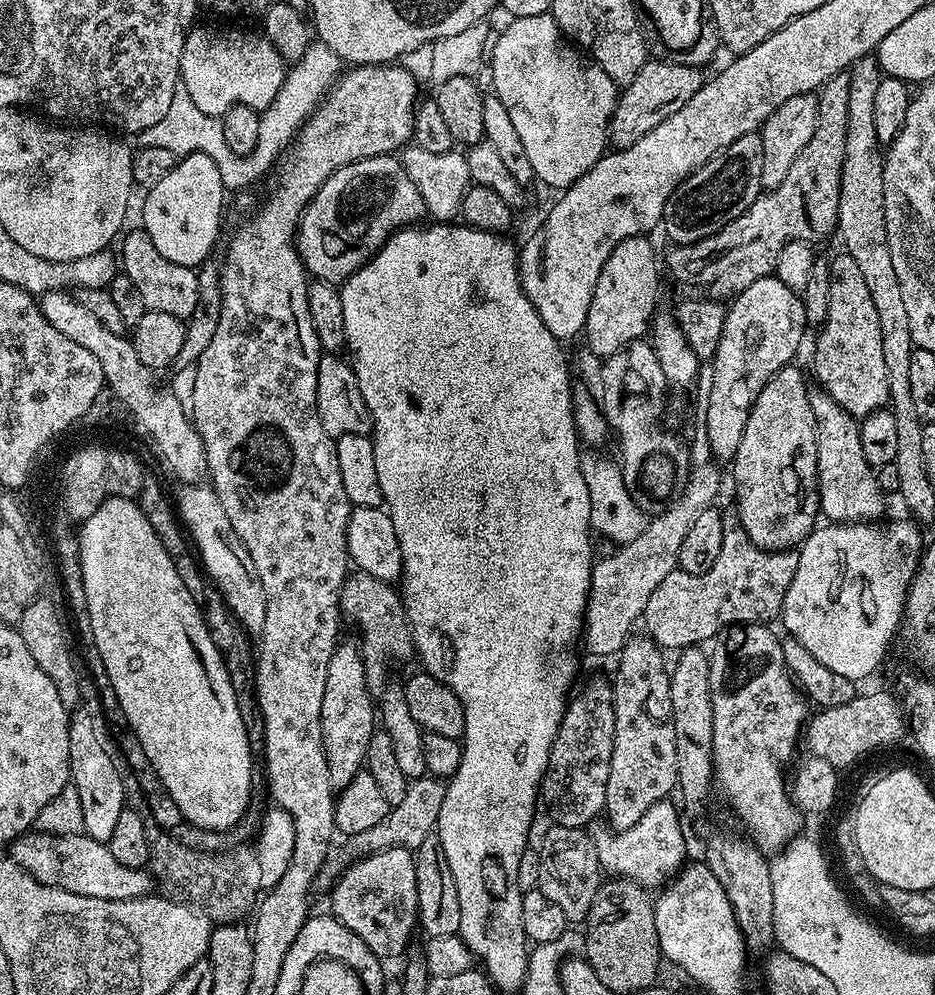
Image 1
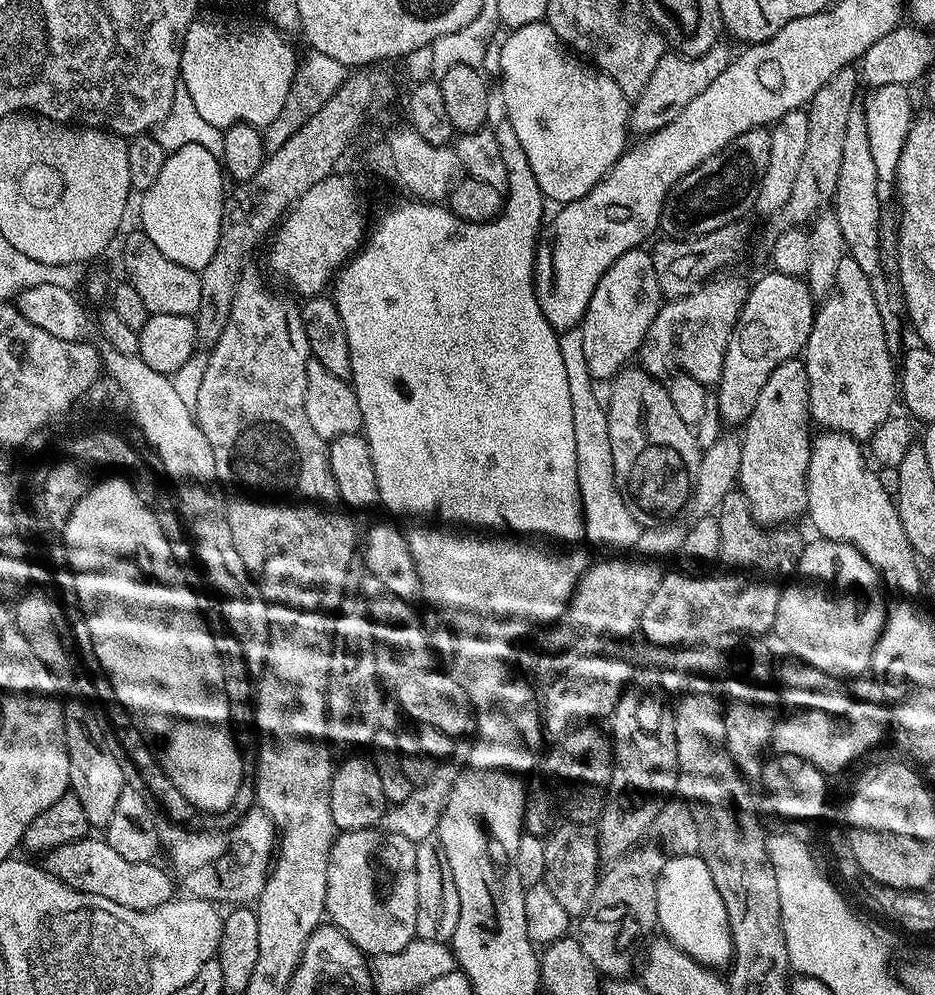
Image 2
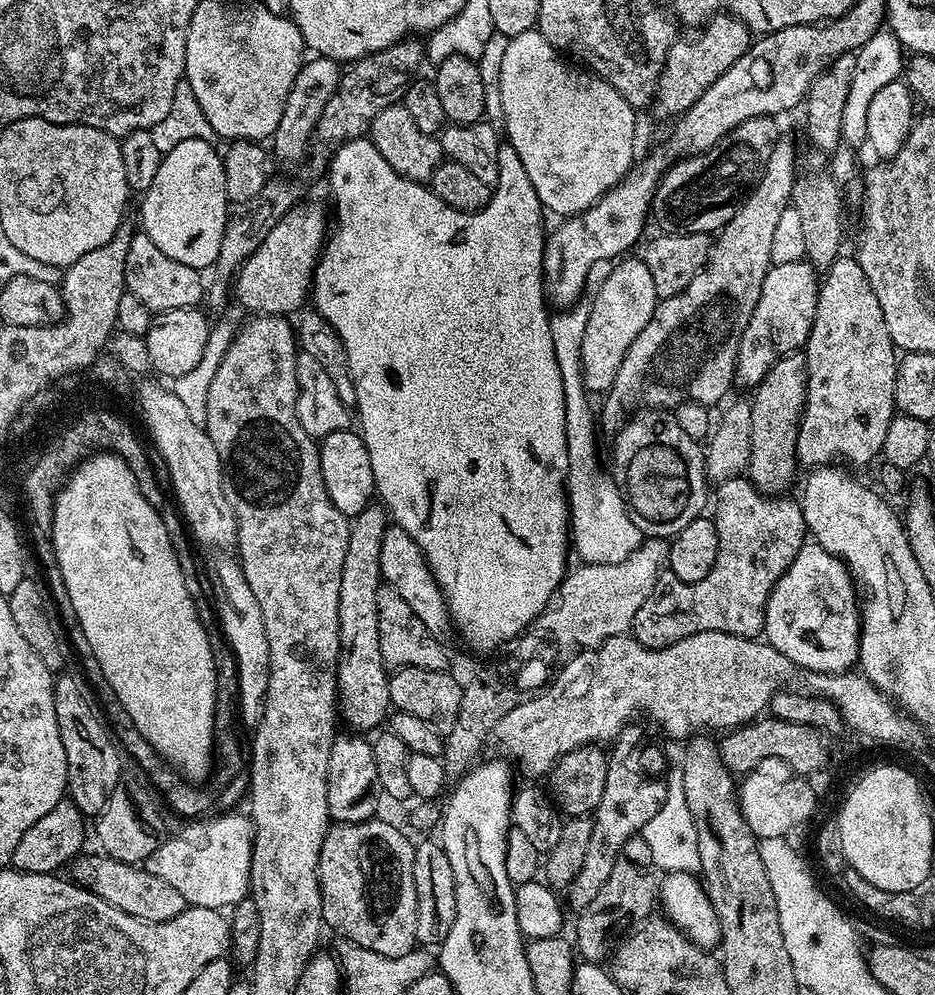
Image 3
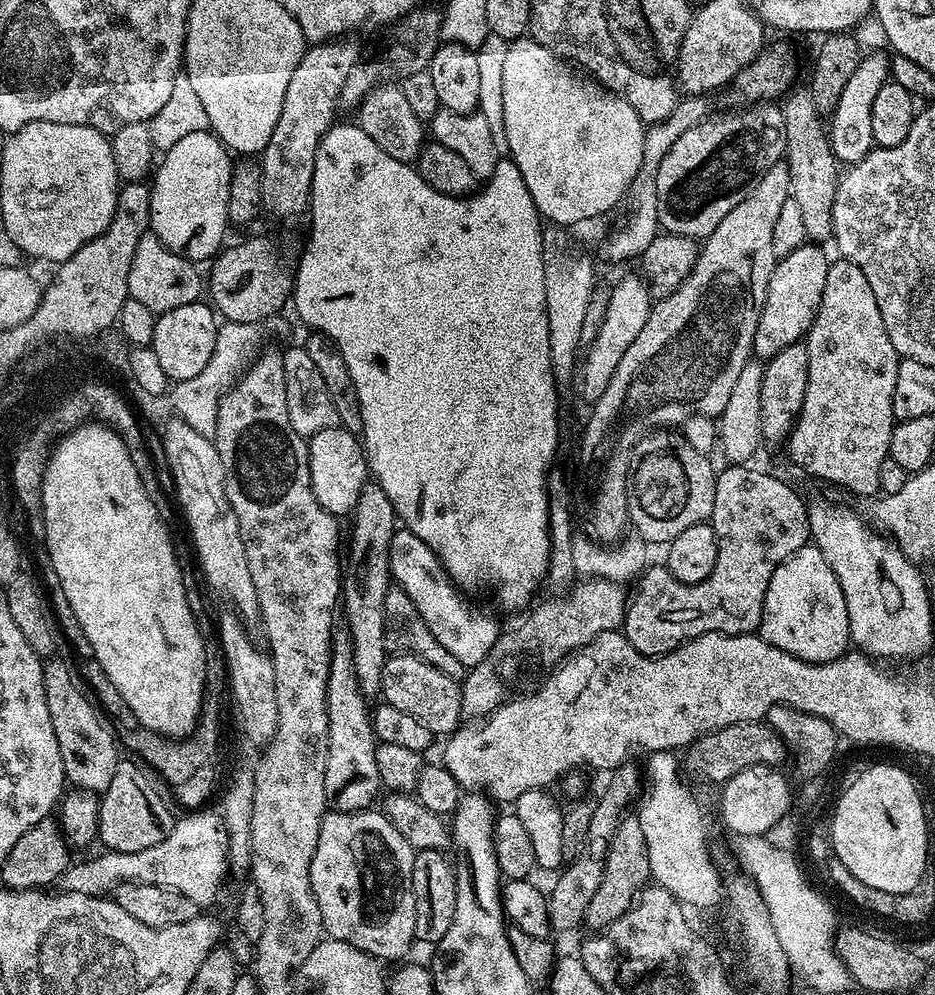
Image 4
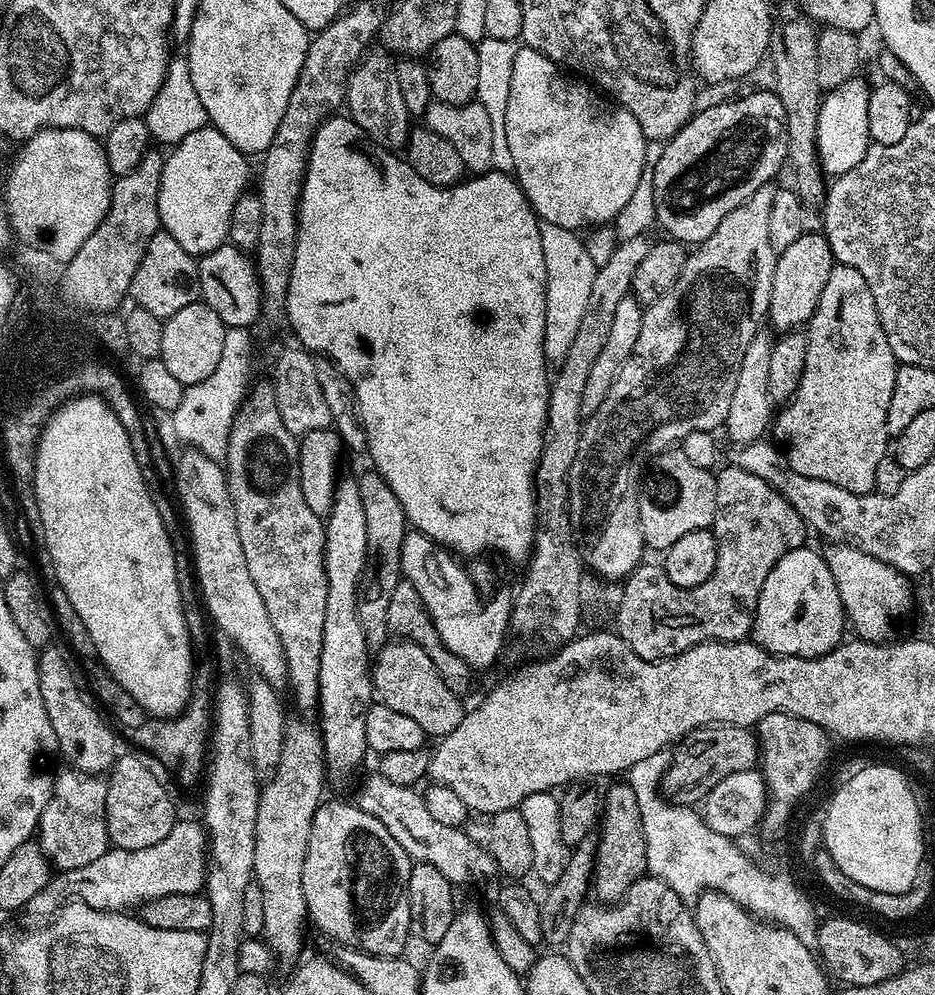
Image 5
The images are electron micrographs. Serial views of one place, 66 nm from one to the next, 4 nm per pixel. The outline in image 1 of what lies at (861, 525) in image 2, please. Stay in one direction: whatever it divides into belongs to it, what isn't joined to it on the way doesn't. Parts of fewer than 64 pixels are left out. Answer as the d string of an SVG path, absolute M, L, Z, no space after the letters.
M823 388L809 391L810 410L814 410L816 445L818 446L818 482L820 511L832 522L872 522L884 512L886 494L876 481L877 469L862 454L860 420L850 415Z

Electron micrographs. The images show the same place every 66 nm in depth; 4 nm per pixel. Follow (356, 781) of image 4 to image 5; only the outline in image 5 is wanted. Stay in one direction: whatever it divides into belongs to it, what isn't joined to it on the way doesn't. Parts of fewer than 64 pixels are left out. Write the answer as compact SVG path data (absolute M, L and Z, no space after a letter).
M341 479L337 483L336 501L330 514L324 520L324 533L326 534L324 561L326 562L328 589L326 590L326 626L322 632L322 654L318 668L318 686L320 687L318 735L324 741L324 762L327 773L331 779L333 776L334 779L340 780L358 771L364 756L369 755L366 742L366 714L374 702L370 649L366 642L366 634L362 630L362 622L358 620L358 590L366 566L366 510L362 510L362 494L359 483L355 479Z

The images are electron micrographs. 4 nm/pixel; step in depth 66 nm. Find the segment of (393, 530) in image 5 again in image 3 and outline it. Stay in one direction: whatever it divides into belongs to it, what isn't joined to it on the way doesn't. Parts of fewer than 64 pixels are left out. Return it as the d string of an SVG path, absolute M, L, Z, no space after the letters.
M373 502L368 505L366 510L362 510L362 514L351 517L348 529L350 530L350 538L346 542L346 562L342 562L342 590L338 590L338 634L340 635L340 657L336 660L336 695L338 697L338 712L341 717L348 719L349 729L364 730L360 728L376 728L379 729L380 723L387 721L390 716L390 709L392 708L392 699L390 698L390 682L388 677L390 675L389 669L384 666L384 659L382 658L382 642L378 634L378 622L380 621L380 611L378 610L378 594L382 587L380 578L380 559L382 558L382 538L384 532L388 529L390 517L379 503Z

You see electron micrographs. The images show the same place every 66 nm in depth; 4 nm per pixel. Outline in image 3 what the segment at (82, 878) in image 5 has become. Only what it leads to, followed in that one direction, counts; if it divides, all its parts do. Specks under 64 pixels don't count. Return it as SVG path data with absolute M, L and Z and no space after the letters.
M232 810L227 814L212 814L207 818L196 818L181 830L177 836L169 835L146 862L150 874L162 878L162 882L174 886L182 893L185 905L193 908L227 909L249 895L252 882L252 838L254 829L251 815Z

